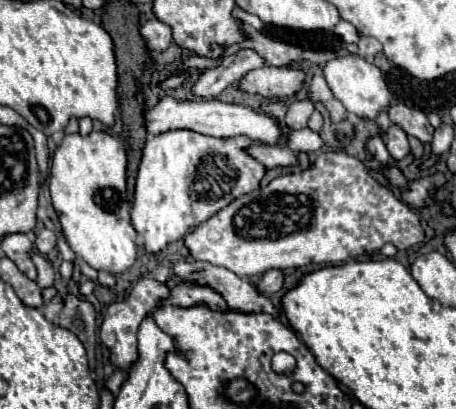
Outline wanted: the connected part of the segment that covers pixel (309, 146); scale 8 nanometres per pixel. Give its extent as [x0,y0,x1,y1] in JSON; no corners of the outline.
[286,128,324,152]

